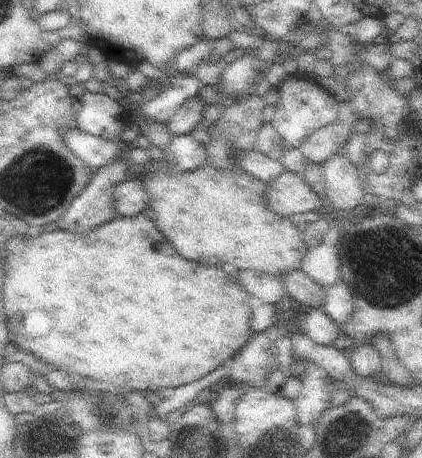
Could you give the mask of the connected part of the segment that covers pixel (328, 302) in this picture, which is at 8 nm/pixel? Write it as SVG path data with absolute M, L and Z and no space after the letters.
M336 281L334 287L330 287L326 293L322 309L340 329L344 329L344 323L354 311L354 297L350 287L344 281Z

